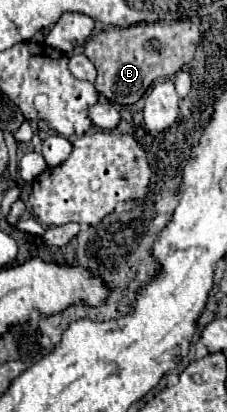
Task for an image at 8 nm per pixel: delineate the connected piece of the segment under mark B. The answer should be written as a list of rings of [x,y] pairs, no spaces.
[[[174,22],[174,24],[134,24],[128,28],[110,26],[94,34],[86,46],[84,54],[98,70],[94,82],[98,94],[108,98],[114,104],[134,104],[138,102],[150,84],[162,76],[174,76],[184,64],[194,56],[194,50],[200,42],[200,30],[192,22]]]

